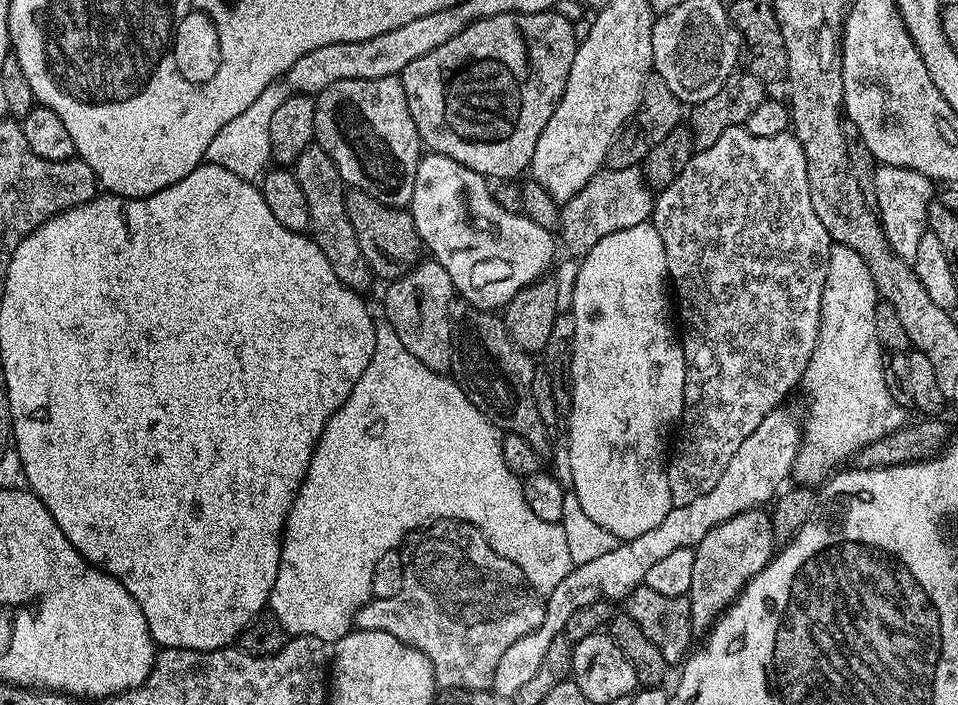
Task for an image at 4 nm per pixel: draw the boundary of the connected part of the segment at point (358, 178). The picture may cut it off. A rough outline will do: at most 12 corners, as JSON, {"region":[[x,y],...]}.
{"region":[[399,79],[334,82],[315,143],[345,185],[407,209],[422,145]]}

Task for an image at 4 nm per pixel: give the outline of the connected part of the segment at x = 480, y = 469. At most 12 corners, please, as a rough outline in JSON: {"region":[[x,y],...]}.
{"region":[[387,322],[288,511],[268,599],[329,646],[378,558],[461,520],[547,598],[562,524]]}

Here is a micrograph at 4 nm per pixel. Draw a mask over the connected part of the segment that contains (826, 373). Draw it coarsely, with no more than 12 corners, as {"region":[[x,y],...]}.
{"region":[[833,243],[792,476],[820,486],[906,424],[876,287]]}

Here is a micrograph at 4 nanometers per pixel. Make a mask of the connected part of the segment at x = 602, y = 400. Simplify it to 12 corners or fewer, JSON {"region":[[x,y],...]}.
{"region":[[652,223],[579,261],[568,468],[617,541],[673,508],[688,364]]}

